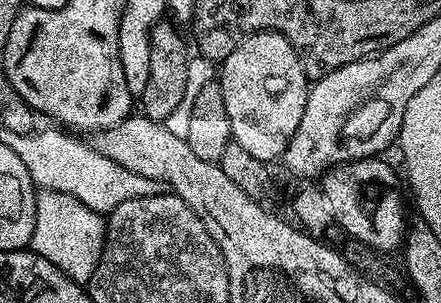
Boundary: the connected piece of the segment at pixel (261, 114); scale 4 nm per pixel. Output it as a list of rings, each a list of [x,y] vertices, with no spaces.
[[[281,31],[245,35],[234,53],[219,64],[218,82],[230,117],[232,142],[266,165],[271,164],[271,159],[279,160],[298,129],[298,121],[302,121],[310,86],[304,63],[287,37]]]

